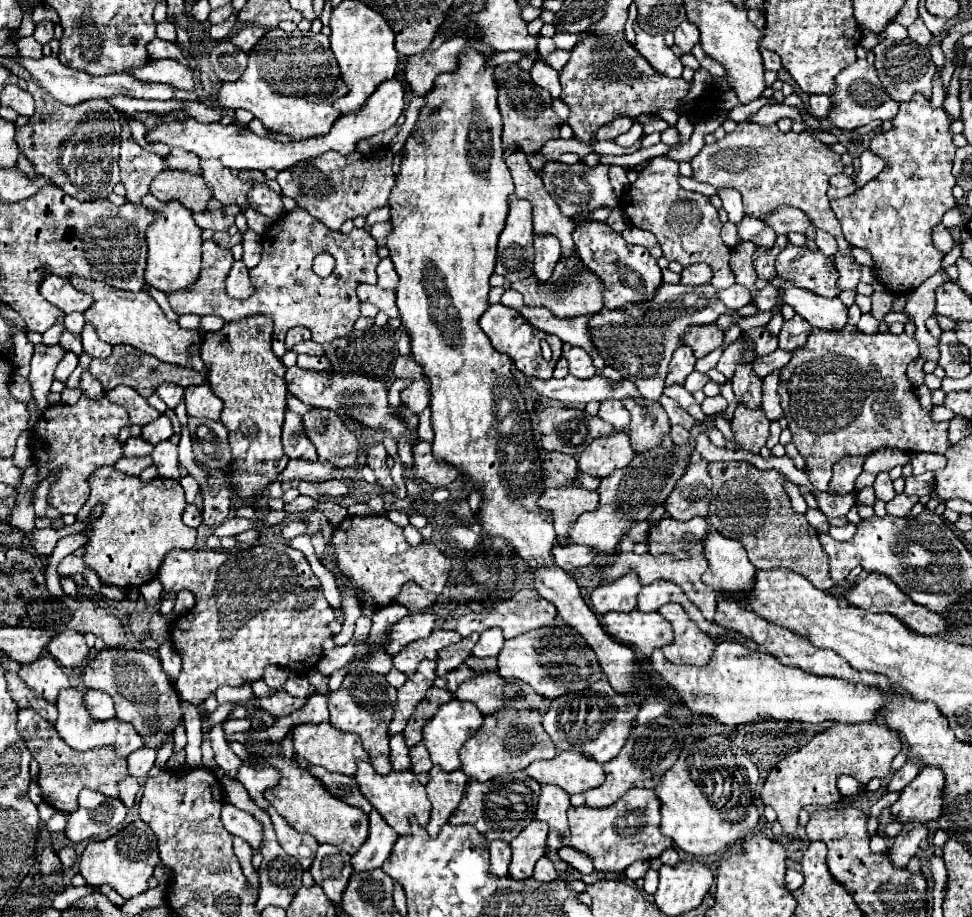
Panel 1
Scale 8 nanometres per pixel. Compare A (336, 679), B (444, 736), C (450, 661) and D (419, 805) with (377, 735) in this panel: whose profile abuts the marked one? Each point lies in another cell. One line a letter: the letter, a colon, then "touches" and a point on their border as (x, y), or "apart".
A: touches (340, 684)
B: apart
C: apart
D: touches (379, 772)

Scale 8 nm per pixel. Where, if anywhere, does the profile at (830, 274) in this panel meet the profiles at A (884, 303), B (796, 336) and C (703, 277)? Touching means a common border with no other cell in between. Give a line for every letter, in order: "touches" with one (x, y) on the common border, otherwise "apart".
A: apart
B: apart
C: apart

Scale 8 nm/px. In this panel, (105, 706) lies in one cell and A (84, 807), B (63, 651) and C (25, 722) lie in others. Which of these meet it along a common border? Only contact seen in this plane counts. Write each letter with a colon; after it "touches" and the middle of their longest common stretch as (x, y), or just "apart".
A: apart
B: apart
C: apart

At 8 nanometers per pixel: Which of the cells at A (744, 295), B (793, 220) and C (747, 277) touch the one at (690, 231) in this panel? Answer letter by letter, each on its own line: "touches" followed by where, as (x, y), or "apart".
A: touches (727, 287)
B: apart
C: touches (731, 267)

